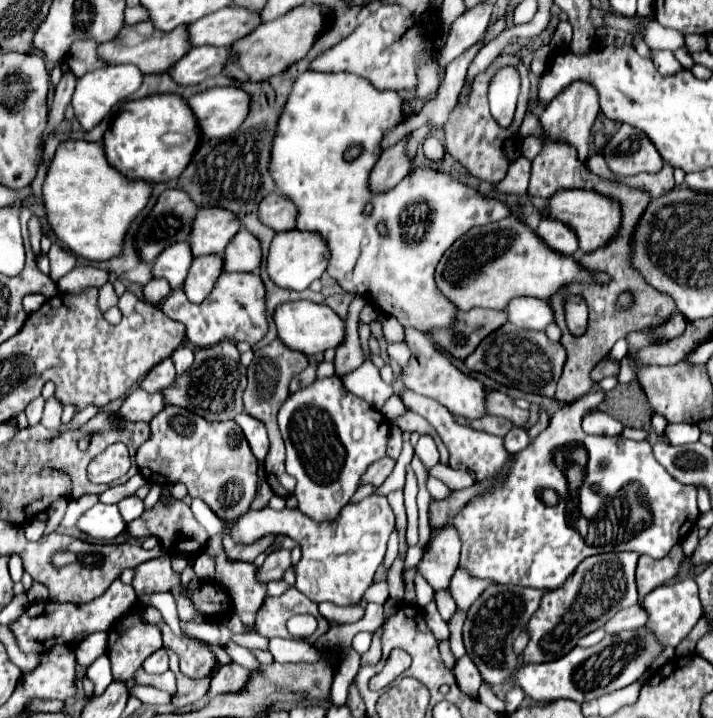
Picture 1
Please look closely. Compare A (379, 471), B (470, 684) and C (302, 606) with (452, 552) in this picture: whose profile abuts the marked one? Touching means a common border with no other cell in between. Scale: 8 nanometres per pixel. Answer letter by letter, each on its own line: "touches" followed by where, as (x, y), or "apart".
A: apart
B: apart
C: apart

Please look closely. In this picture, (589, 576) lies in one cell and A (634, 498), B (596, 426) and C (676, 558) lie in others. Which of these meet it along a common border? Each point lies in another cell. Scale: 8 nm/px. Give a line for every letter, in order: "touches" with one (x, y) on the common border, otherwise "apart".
A: touches (588, 557)
B: apart
C: touches (634, 578)

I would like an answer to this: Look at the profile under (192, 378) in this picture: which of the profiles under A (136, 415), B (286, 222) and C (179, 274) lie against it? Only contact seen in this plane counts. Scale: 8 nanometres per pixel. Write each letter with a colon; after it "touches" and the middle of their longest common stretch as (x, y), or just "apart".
A: touches (163, 399)
B: apart
C: apart

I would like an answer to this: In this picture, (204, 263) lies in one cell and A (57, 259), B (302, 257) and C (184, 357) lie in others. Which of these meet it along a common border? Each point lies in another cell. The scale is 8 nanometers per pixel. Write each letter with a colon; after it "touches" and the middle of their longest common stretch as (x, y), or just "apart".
A: apart
B: apart
C: apart

